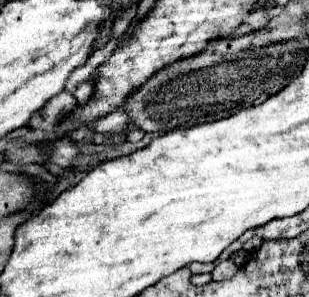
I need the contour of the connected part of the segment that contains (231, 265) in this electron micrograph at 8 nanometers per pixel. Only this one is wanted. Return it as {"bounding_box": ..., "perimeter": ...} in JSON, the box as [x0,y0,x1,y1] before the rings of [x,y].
{"bounding_box":[212,258,238,281],"perimeter":[[[230,258],[225,261],[220,262],[212,271],[213,281],[223,281],[230,279],[232,274],[235,274],[238,270],[238,266]]]}

